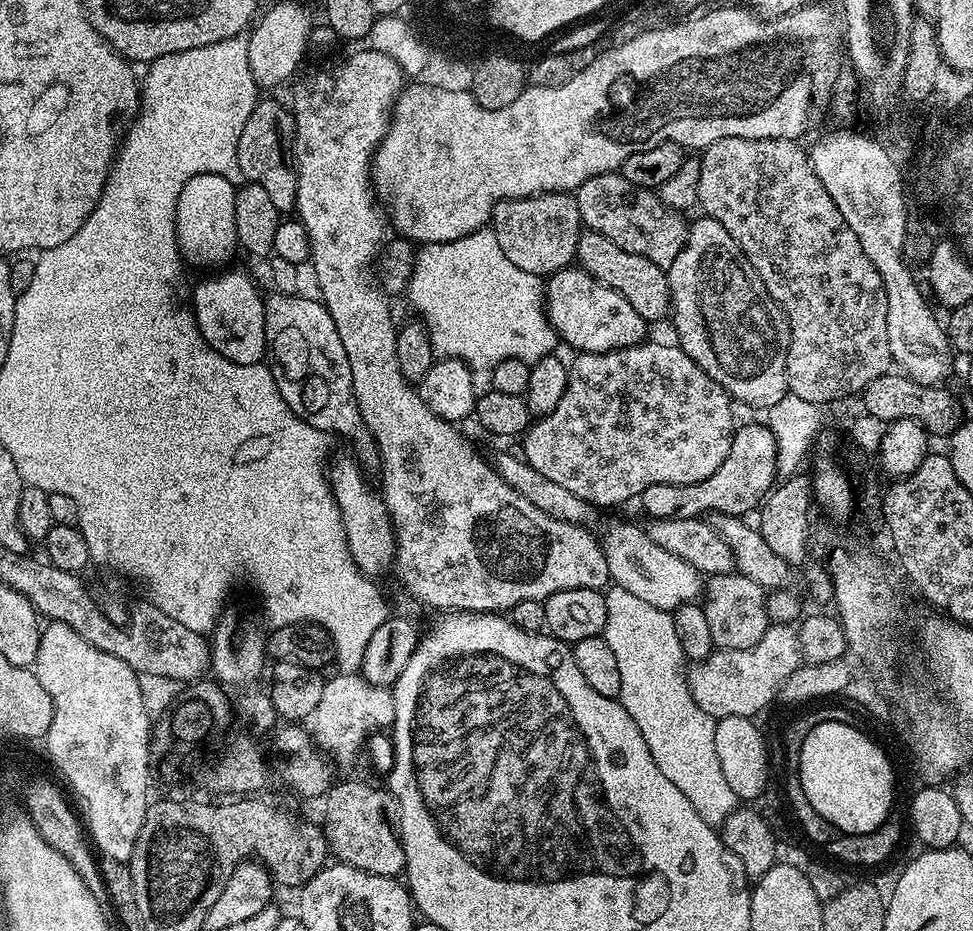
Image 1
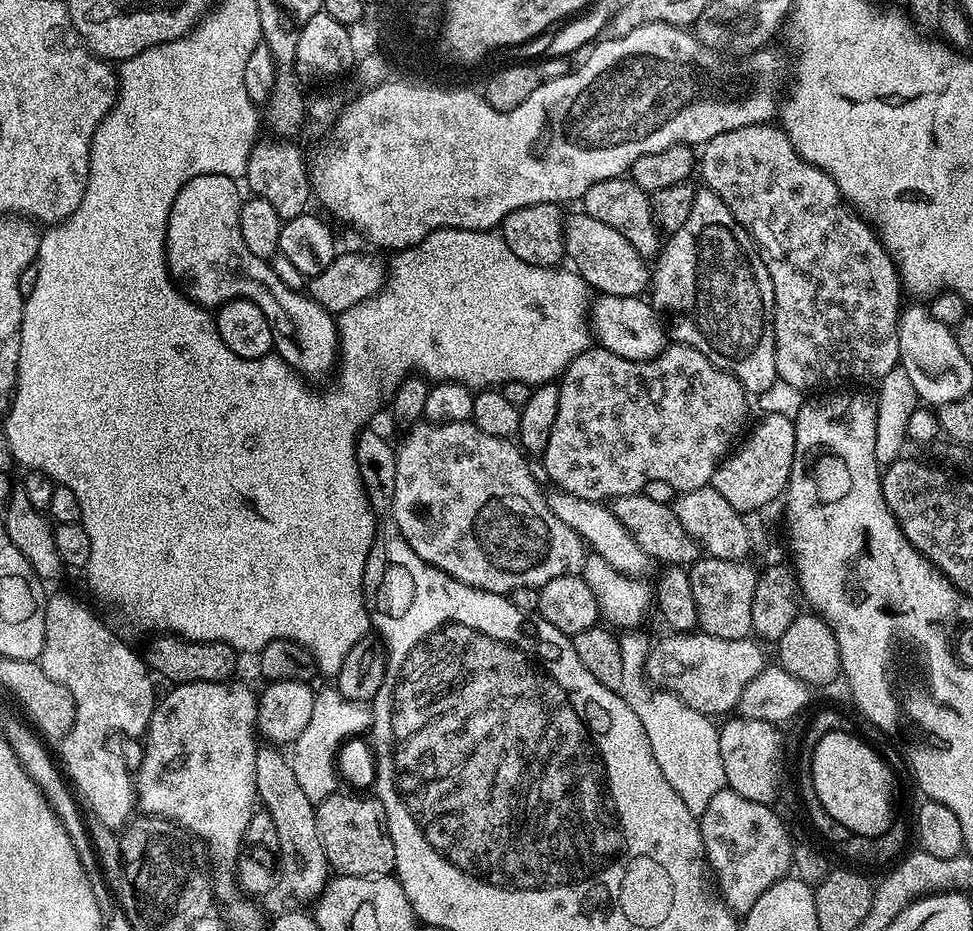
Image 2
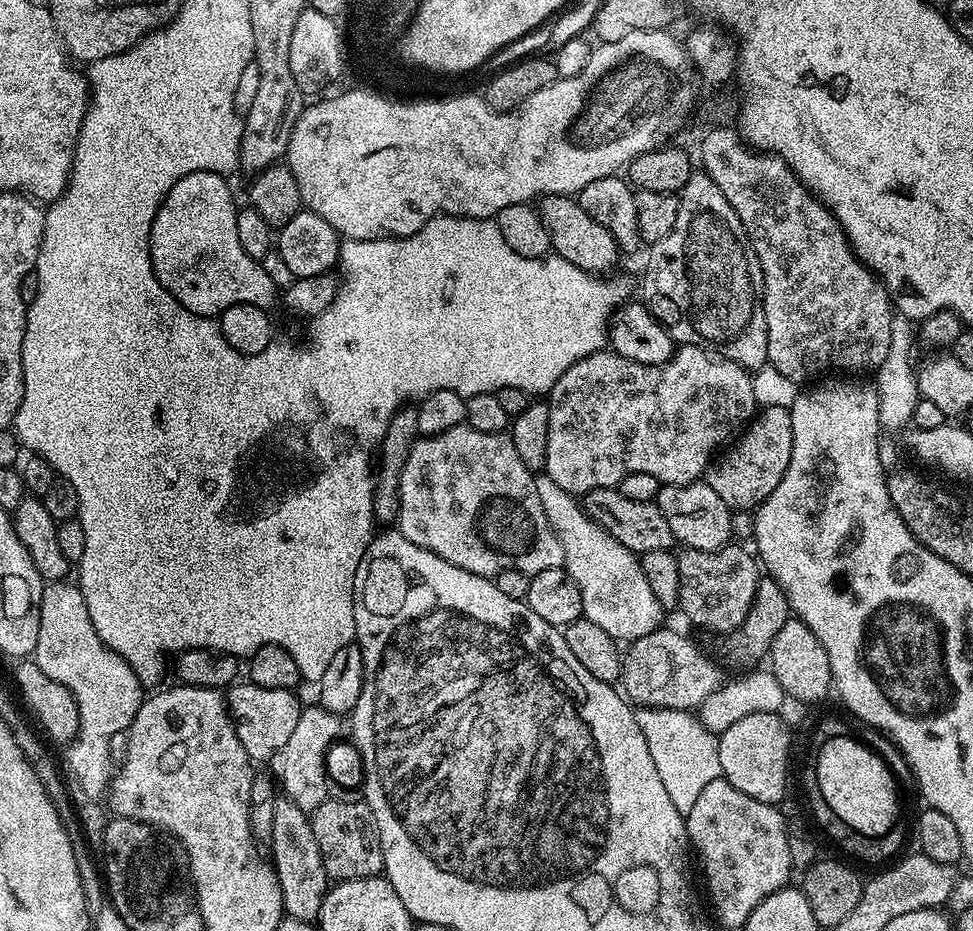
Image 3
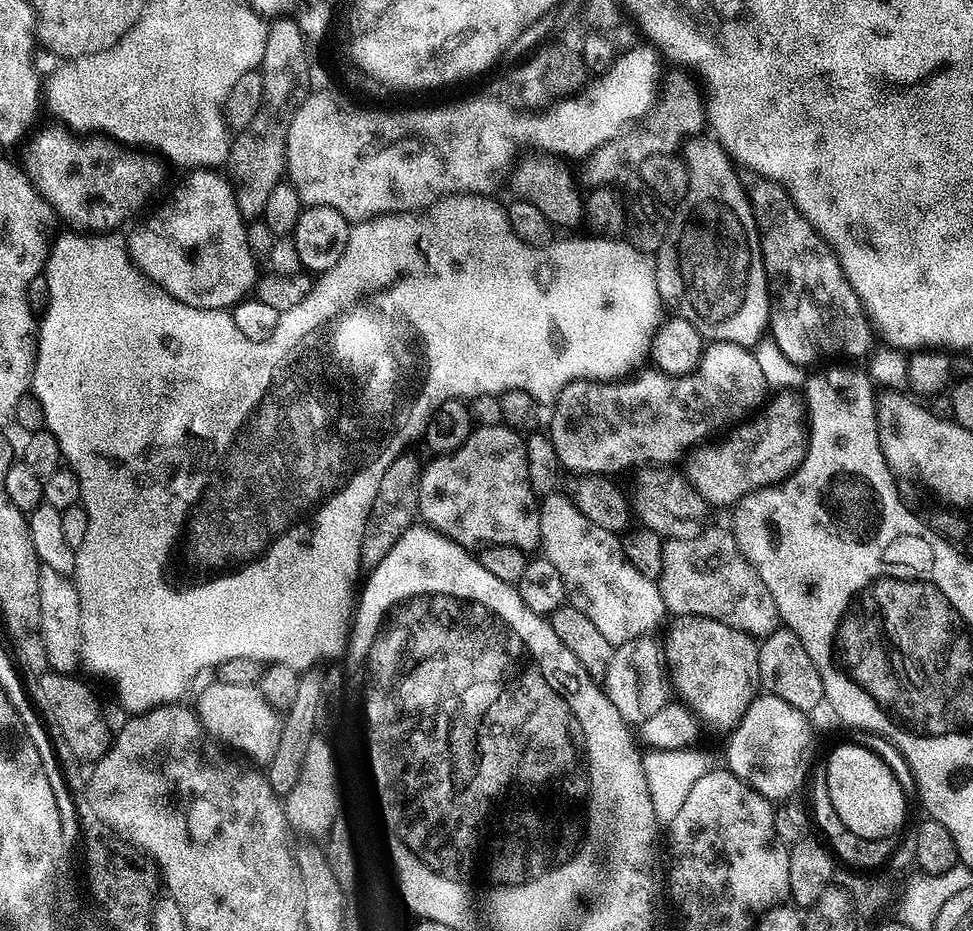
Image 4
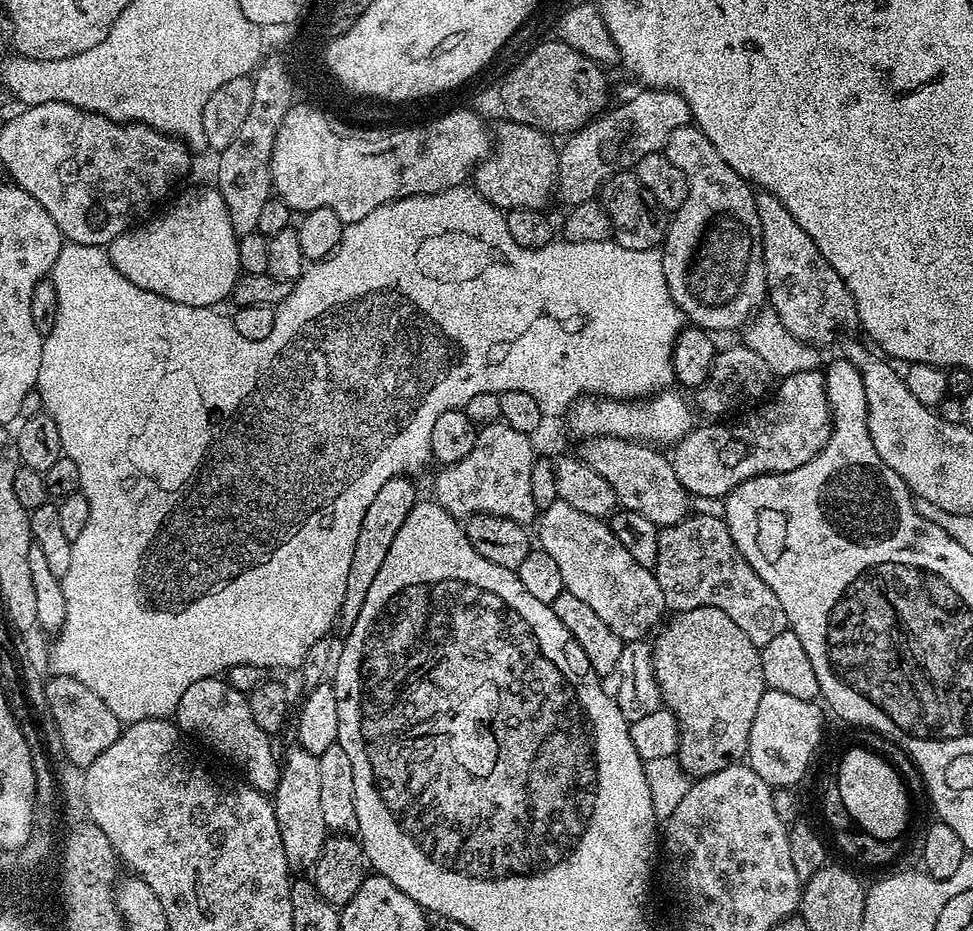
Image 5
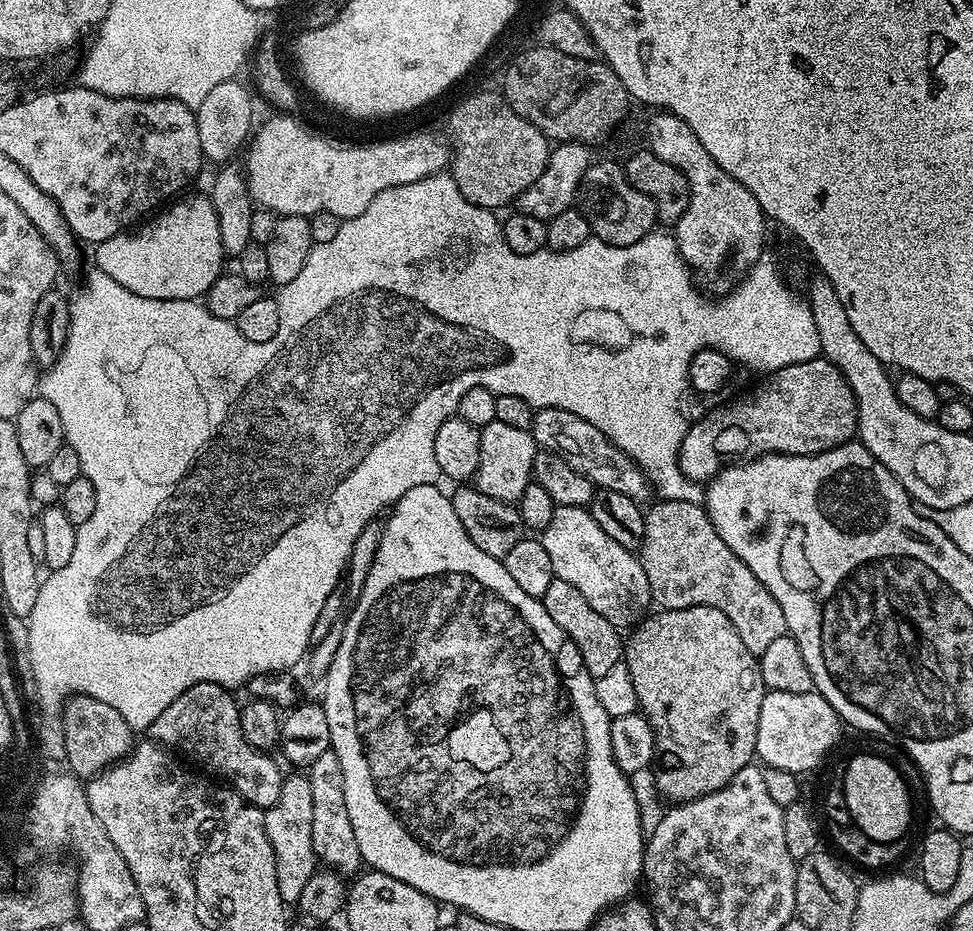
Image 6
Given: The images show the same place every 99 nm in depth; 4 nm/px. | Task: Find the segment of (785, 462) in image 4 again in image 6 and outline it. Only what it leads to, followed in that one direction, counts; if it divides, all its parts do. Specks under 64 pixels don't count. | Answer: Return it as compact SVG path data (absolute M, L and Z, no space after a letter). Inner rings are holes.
M817 358L810 362L798 362L794 366L786 366L785 368L775 369L757 388L749 390L745 396L740 396L737 400L732 400L729 404L720 404L717 408L712 408L705 414L701 420L693 419L688 426L686 438L682 438L682 446L678 453L678 472L681 477L684 476L688 480L701 480L707 482L713 476L720 473L721 468L725 467L726 459L724 456L732 456L728 458L755 458L758 456L817 456L820 452L829 452L831 448L836 448L839 444L849 443L857 435L856 431L856 399L850 390L850 386L846 382L846 378L842 373L830 363L830 361Z

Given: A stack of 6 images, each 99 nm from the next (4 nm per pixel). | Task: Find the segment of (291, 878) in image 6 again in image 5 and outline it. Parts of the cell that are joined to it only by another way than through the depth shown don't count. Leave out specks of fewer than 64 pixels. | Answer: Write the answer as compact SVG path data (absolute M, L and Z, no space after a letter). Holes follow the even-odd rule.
M292 746L288 757L282 760L280 781L274 793L274 807L278 818L278 834L282 834L282 850L286 850L286 862L292 870L315 868L326 839L326 829L322 822L322 806L318 802L319 761L319 756L310 754L299 746Z

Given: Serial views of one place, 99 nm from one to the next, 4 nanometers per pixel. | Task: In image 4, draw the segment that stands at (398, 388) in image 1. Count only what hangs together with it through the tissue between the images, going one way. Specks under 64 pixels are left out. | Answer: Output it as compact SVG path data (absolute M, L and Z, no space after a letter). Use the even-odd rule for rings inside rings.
M504 424L473 427L472 433L453 452L436 454L420 469L417 506L419 519L427 527L469 550L482 546L516 548L532 554L541 547L538 494L530 486L530 470L526 462L525 437Z

